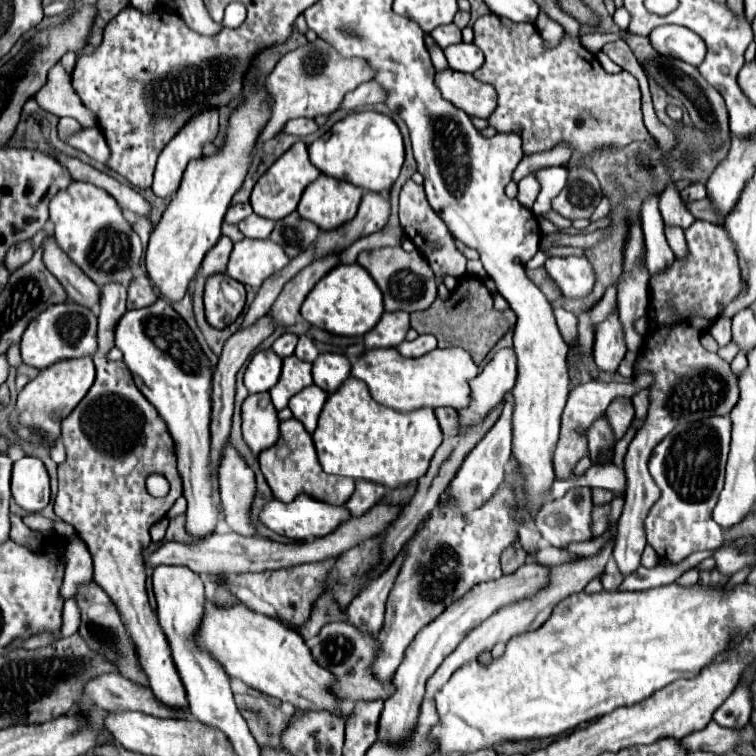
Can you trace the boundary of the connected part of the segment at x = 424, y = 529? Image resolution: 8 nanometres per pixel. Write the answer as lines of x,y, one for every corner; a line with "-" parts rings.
503,484
483,508
463,516
439,504
407,542
407,556
389,594
385,624
379,632
381,652
373,664
379,680
391,680
415,634
435,620
451,602
459,600
475,584
503,576
499,556
517,536
517,524
511,518
511,500
511,490

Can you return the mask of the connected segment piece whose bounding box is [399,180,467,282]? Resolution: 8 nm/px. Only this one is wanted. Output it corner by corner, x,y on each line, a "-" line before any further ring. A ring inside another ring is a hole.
407,180
403,190
401,190
401,196
399,196
399,218
401,218
401,228
405,230
407,238
411,238
415,248
429,260
429,264
431,264
431,268
433,268
433,272
437,276
437,282
441,282
443,276
447,276
447,274
449,276
463,276
465,274
467,258
455,248
455,238
447,230
445,222
429,206
423,186
415,184
413,180

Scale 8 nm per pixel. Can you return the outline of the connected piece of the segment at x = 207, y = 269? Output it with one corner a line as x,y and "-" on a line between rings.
221,236
219,242
205,254
201,270
203,270
203,274
207,278
213,276
213,274
221,274
221,272
227,270
227,260
229,260
231,248
233,248
233,242
227,236

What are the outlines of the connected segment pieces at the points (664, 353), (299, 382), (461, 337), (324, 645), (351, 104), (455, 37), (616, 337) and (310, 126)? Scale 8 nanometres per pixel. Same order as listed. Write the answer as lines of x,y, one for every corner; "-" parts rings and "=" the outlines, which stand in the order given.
695,220
685,230
685,240
687,256
683,260
675,258
669,268
655,274
649,282
649,328
637,356
633,376
647,372
653,376
653,384
647,388
647,424
639,428
623,458
623,468
627,472
627,492
625,508
617,522
613,552
623,576
635,572
641,566
641,554
645,548
643,520
661,496
647,466
651,450
677,424
705,420
707,416
729,416
739,400
737,376
733,374
731,364
719,358
719,354
707,352
699,342
699,338
719,318
719,312
723,312
723,308
735,300
739,288
743,286
735,244
731,244
731,236
727,236
723,226
715,226
705,220
=
297,356
283,358
281,378
269,390
273,406
277,410
283,410
291,396
295,396
299,390
303,390
305,386
311,386
311,384
313,384
313,378
311,378
311,364
309,362
303,362
=
463,276
457,282
457,288
451,290
447,300
437,298
435,304
423,312
411,314
411,328
417,330
417,334
433,334
439,340
439,348
451,348
459,346
467,350
475,364
481,364
487,352
497,344
497,340
515,326
517,316
511,310
495,310
493,298
485,284
475,276
=
331,622
321,628
319,638
321,642
313,646
311,652
321,666
327,666
337,676
333,692
341,700
387,700
387,696
391,696
391,684
379,684
379,680
371,676
371,660
375,660
375,636
363,636
363,632
347,622
=
365,82
361,86
357,86
353,92
349,92
343,100
343,108
357,108
357,106
369,106
369,104
377,104
383,102
387,98
385,90
381,84
377,82
=
445,24
445,26
439,26
431,32
431,36
435,38
435,42
441,46
441,48
447,48
451,44
459,44
461,42
461,30
455,26
455,24
=
619,312
609,316
599,328
595,328
595,362
605,372
615,372
619,362
627,352
627,344
623,340
623,324
619,322
=
295,118
295,120
289,120
283,128
285,134
295,134
295,136
307,136
311,132
317,130
317,124
313,118

